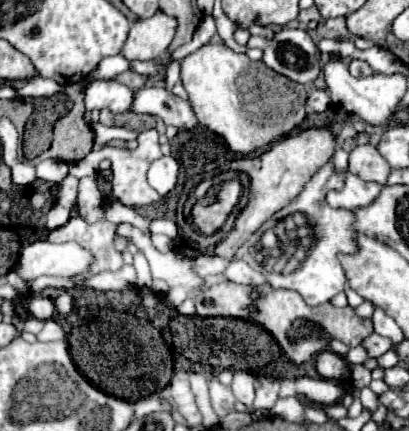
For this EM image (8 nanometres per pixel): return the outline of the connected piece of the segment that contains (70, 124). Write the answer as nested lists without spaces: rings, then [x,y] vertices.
[[[70,84],[70,100],[74,102],[70,116],[56,122],[56,160],[78,162],[92,150],[92,132],[84,122],[84,104],[78,84]]]

